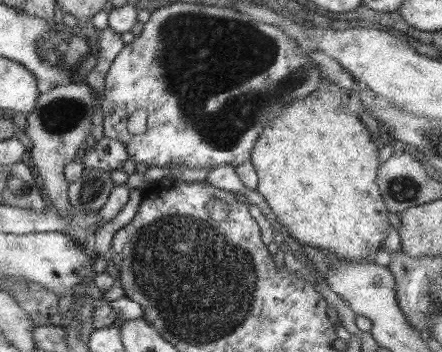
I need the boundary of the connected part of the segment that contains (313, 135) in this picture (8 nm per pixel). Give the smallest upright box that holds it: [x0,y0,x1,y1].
[249,80,390,261]

